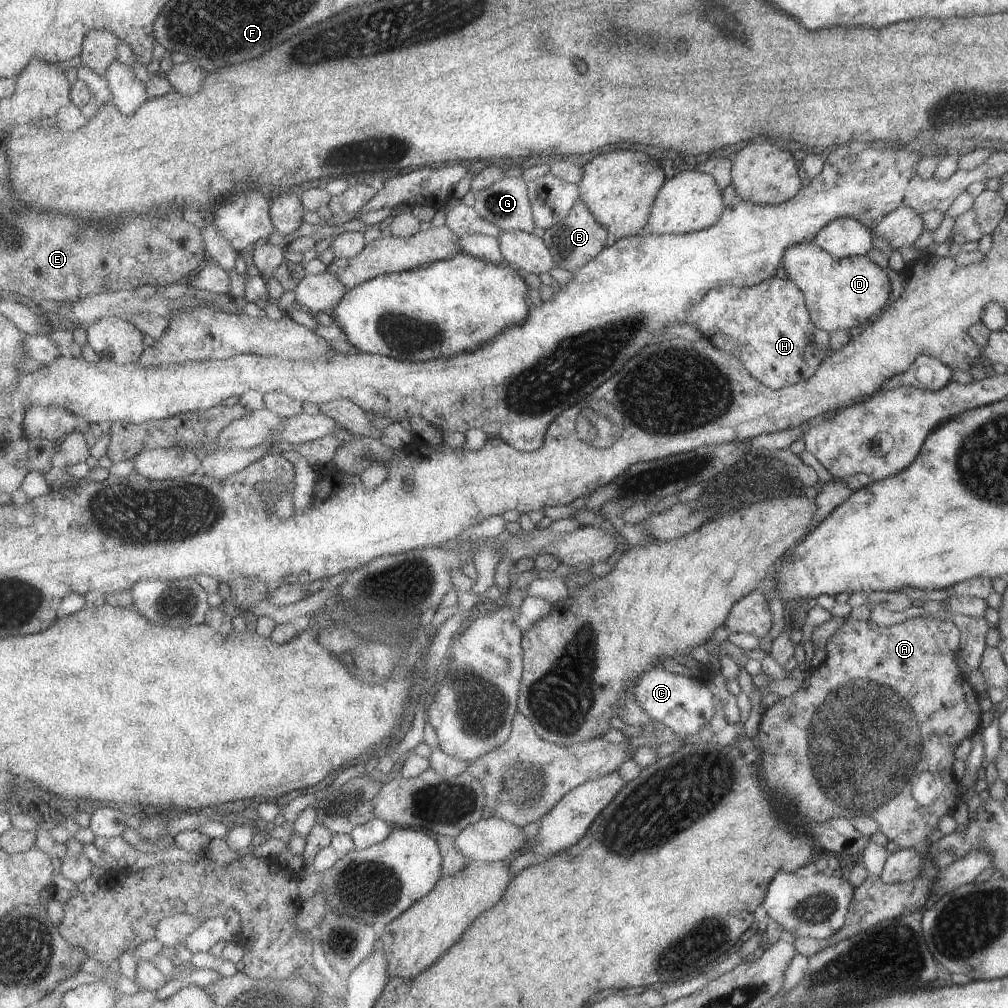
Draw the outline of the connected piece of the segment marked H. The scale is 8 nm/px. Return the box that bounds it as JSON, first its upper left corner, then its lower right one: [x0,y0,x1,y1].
[680,277,829,390]

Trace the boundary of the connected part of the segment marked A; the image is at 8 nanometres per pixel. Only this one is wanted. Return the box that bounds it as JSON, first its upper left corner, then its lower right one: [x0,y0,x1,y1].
[755,617,981,958]

